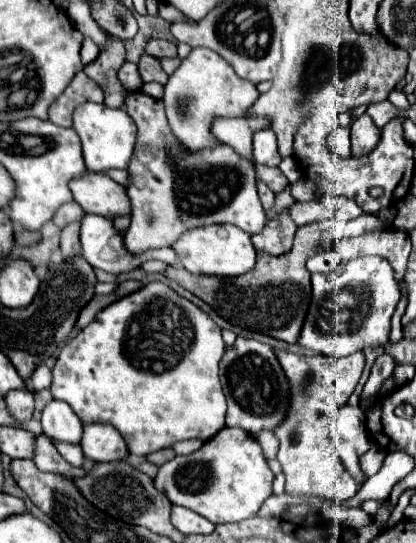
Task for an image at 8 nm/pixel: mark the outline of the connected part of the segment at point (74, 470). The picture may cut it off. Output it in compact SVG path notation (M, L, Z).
M44 435L38 437L36 441L36 455L34 455L34 463L38 469L48 471L48 473L56 473L56 475L64 475L68 479L76 479L76 477L84 477L86 471L80 467L72 467L60 453L58 449L52 445L52 441Z

